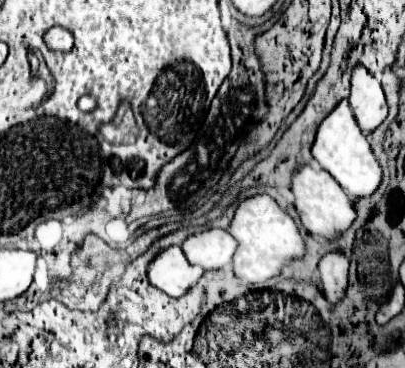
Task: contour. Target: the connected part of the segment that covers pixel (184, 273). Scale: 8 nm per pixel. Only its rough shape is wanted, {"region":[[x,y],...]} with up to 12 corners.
{"region":[[177,245],[149,265],[149,281],[171,297],[199,283],[203,269],[189,265]]}

